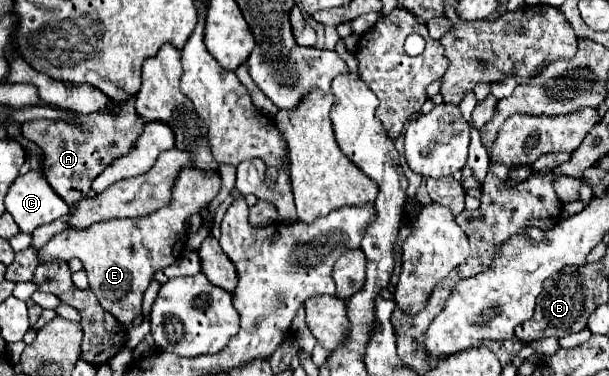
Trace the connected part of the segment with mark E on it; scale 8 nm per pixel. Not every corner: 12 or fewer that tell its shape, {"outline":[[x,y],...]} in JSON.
{"outline":[[185,167],[145,217],[65,229],[39,263],[77,257],[101,307],[129,325],[155,271],[187,243],[185,219],[221,177]]}

